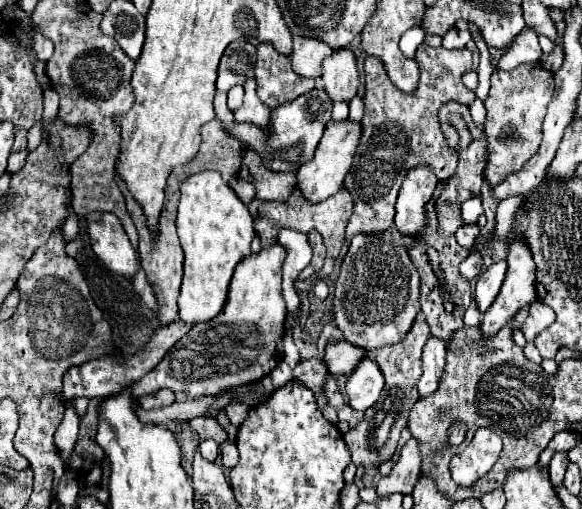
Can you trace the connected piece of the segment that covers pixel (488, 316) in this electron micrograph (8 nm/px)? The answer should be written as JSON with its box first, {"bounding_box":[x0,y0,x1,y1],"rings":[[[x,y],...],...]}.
{"bounding_box":[481,241,535,337],"rings":[[[523,241],[509,245],[505,283],[489,311],[483,313],[481,333],[493,337],[519,309],[535,303],[535,263]]]}

